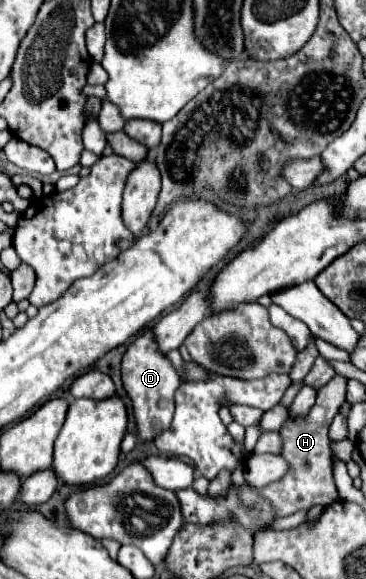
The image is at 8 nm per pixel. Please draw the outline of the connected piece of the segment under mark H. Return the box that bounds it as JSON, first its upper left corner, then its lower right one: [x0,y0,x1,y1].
[261,375,347,517]

